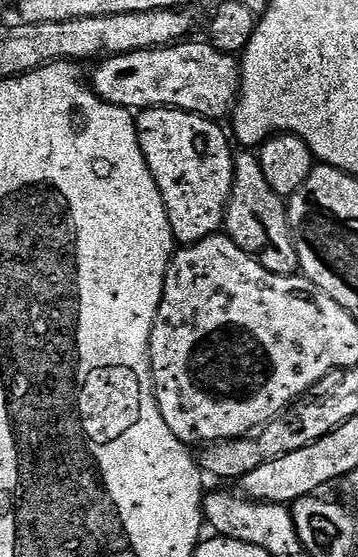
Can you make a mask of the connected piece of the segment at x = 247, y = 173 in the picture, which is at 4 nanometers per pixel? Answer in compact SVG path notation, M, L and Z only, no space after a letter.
M240 153L234 158L234 179L232 192L228 198L228 208L224 210L223 230L252 259L270 269L270 273L294 275L300 271L298 253L290 237L288 208L285 200L266 182L262 173L260 156L256 153Z

